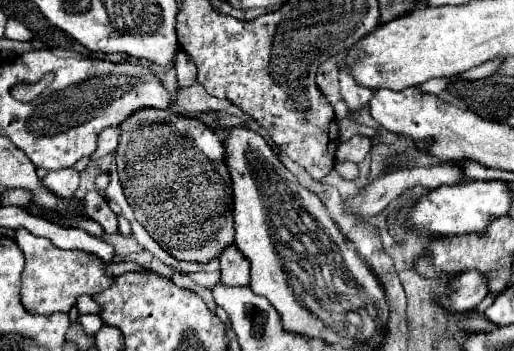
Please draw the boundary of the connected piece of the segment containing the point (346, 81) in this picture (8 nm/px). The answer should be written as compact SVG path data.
M340 68L340 90L342 90L342 100L348 104L350 112L356 114L360 108L368 106L374 90L358 86L352 76L346 72L346 68Z

